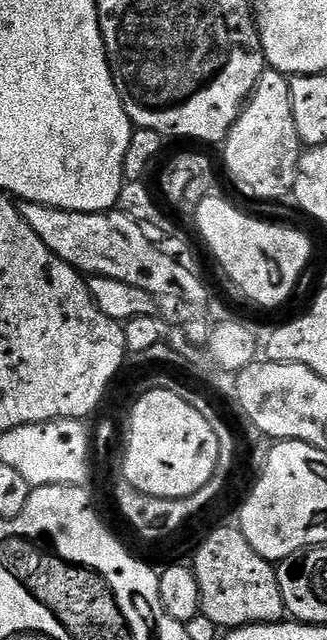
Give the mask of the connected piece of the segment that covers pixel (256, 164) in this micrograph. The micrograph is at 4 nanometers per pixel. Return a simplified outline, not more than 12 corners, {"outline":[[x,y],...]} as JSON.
{"outline":[[260,74],[226,136],[250,200],[289,197],[304,151],[290,81]]}

